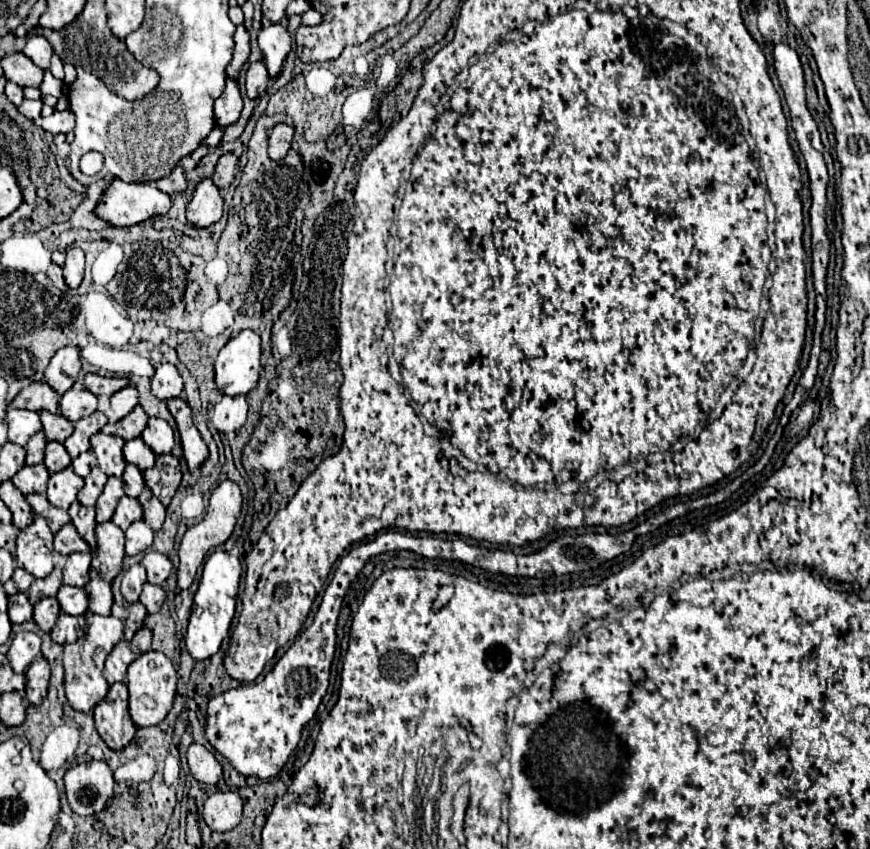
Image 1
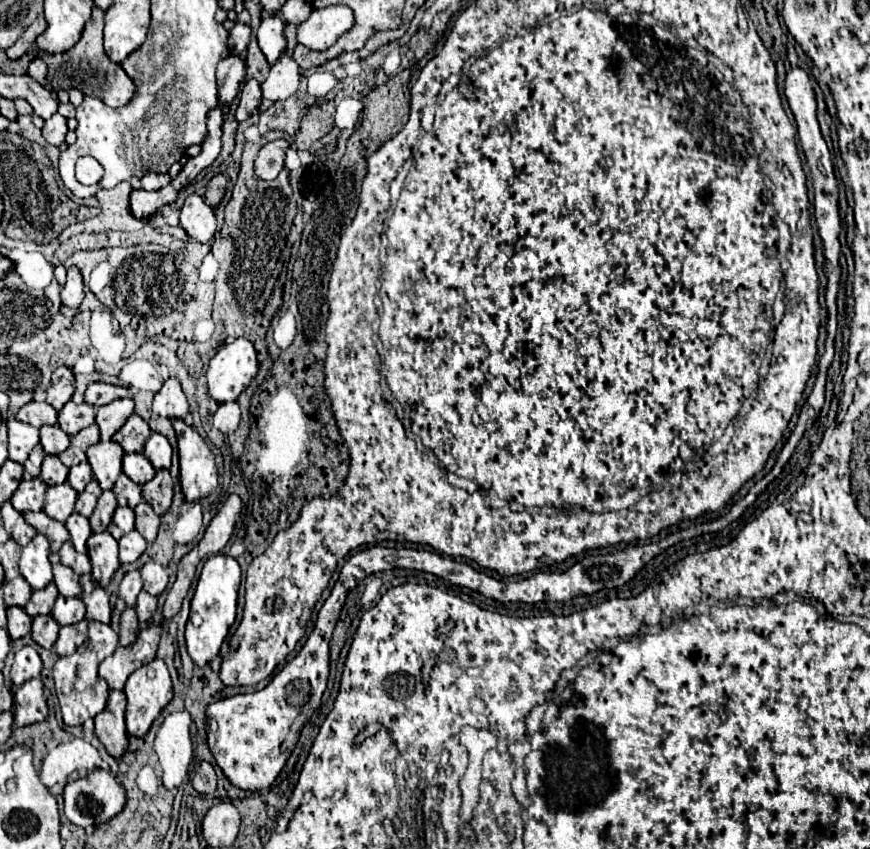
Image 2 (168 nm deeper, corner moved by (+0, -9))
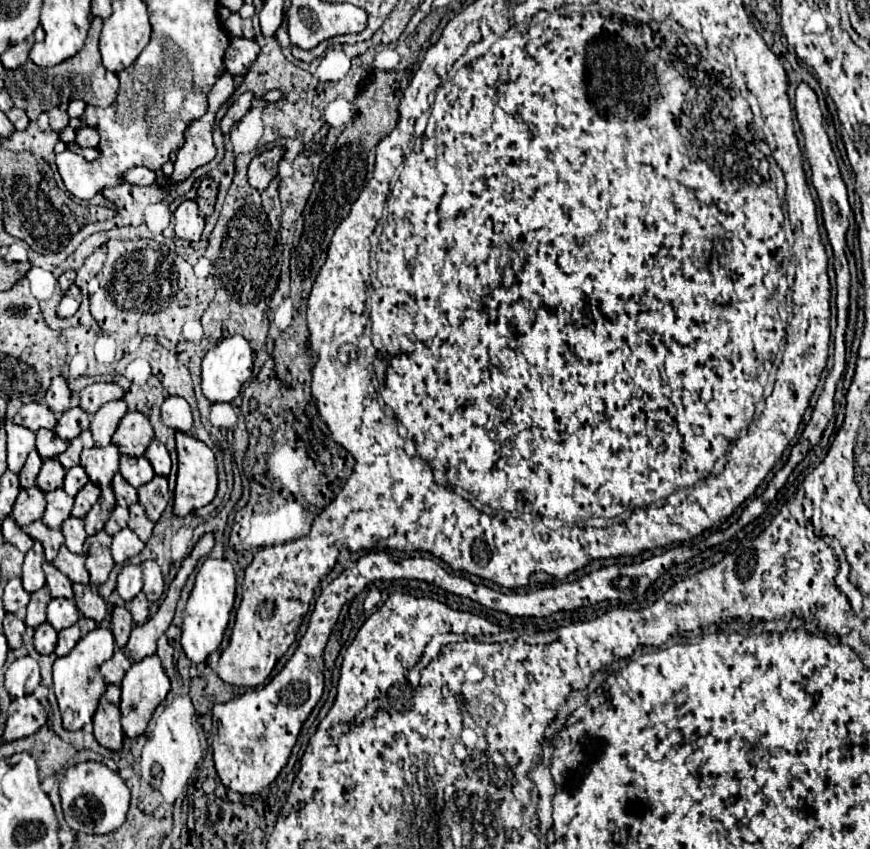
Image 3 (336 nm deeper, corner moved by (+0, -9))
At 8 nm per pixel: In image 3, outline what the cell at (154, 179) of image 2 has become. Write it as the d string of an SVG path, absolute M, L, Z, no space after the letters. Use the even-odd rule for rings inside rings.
M134 167L122 175L122 181L130 183L130 185L154 185L156 175L154 175L154 171L146 169L146 167Z

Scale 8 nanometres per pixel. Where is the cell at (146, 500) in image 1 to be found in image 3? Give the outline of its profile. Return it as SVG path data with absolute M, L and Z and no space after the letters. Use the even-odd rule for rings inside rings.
M136 503L134 507L130 507L128 527L130 527L142 541L148 541L148 537L152 535L154 523L150 523L150 519L146 519L146 513L142 511L142 505L140 505L140 503Z

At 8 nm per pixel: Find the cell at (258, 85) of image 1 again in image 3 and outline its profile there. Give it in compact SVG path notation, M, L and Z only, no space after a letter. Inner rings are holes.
M242 93L232 105L230 105L230 109L228 109L228 113L222 117L222 121L220 121L220 129L222 129L222 133L230 133L230 129L250 111L250 107L252 107L252 99L254 99L254 95L250 95L250 93Z

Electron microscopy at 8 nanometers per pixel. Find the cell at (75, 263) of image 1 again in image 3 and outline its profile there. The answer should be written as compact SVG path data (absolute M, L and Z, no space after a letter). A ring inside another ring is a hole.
M72 285L72 287L66 291L66 295L64 295L64 299L60 301L60 305L58 305L58 311L56 311L58 317L60 317L60 319L68 319L68 317L72 317L72 315L78 311L80 301L82 301L80 289L78 289L76 285Z

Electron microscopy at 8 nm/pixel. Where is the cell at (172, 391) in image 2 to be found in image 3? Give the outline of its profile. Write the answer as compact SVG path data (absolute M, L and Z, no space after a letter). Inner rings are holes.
M168 397L162 403L162 421L170 429L190 433L192 431L192 413L190 405L182 397Z

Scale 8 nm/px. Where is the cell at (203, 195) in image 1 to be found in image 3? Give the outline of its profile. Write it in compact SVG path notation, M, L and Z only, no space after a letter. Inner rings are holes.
M184 201L176 211L174 211L176 227L174 233L180 239L188 241L198 241L204 229L204 219L198 215L198 205L196 201Z

